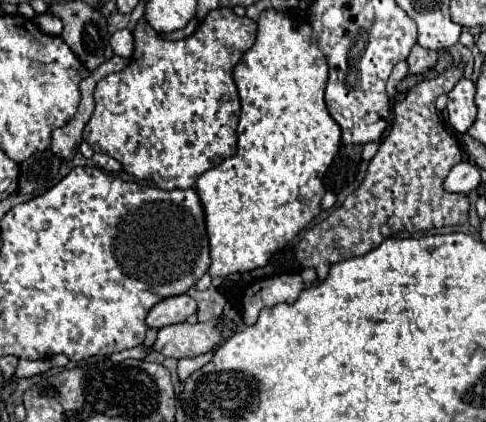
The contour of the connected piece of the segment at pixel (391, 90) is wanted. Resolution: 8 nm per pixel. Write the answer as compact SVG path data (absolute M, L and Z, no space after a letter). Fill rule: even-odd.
M403 60L403 62L399 62L399 64L395 64L395 68L393 68L393 72L391 72L391 76L389 76L389 82L387 82L387 94L395 94L395 86L397 86L397 82L401 82L405 76L409 74L409 64Z

